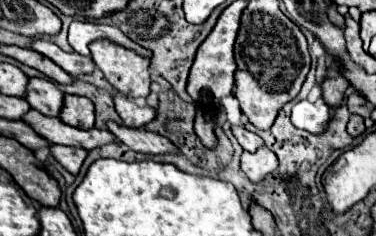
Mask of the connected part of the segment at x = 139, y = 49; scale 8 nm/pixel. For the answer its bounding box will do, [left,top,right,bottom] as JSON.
[68,21,152,59]

